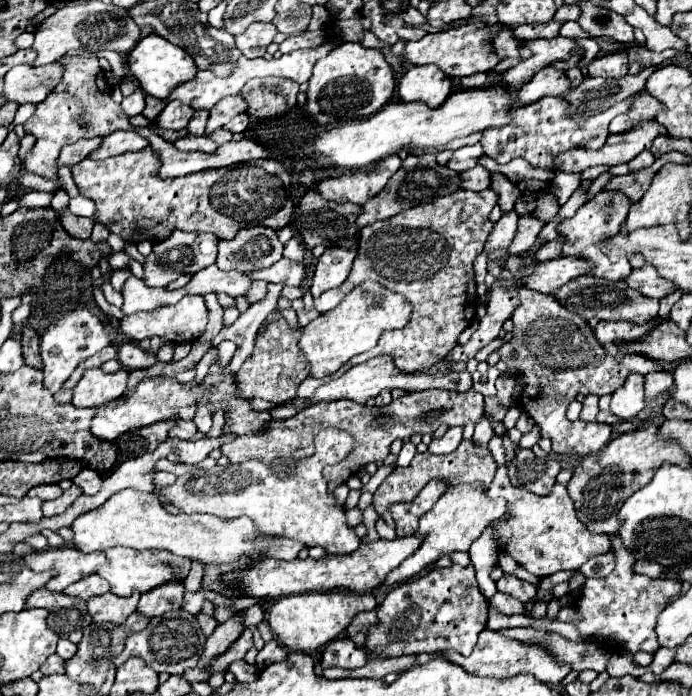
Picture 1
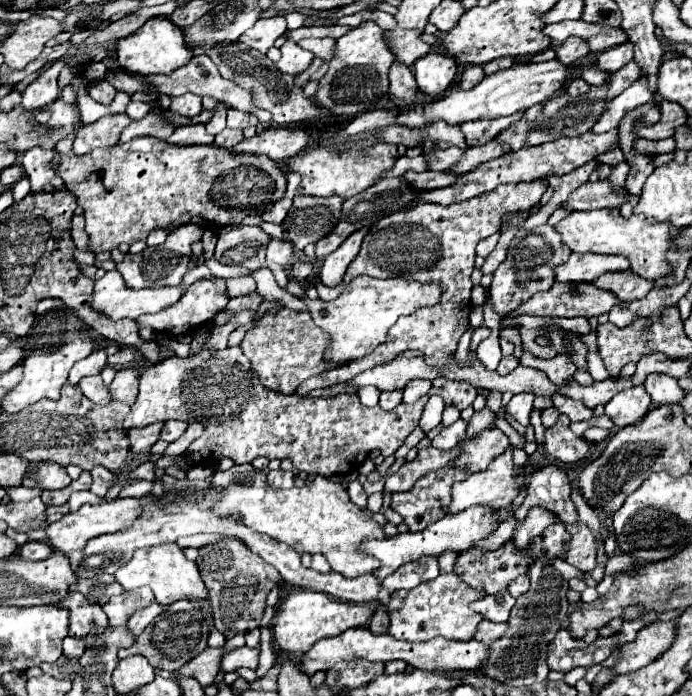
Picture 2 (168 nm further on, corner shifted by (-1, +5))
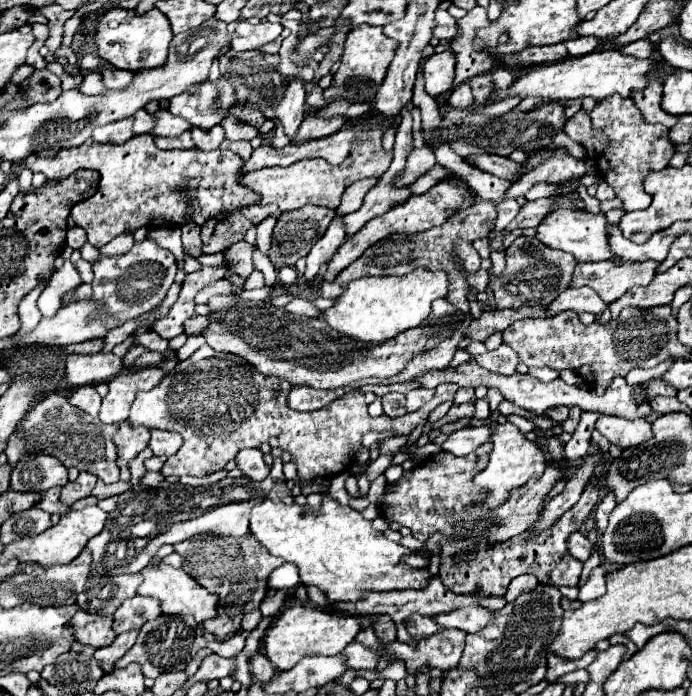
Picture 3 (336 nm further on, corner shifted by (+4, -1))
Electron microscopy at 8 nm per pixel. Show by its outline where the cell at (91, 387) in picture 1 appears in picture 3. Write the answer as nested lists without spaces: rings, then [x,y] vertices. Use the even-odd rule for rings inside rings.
[[[84,385],[84,387],[76,387],[70,395],[70,401],[72,405],[80,407],[82,411],[86,411],[88,415],[92,417],[98,417],[98,411],[100,411],[100,403],[102,403],[102,397],[96,393],[96,389],[92,385]]]

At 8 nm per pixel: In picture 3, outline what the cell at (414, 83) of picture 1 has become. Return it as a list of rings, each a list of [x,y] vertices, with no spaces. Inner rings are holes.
[[[442,51],[442,53],[434,53],[426,59],[422,73],[424,73],[424,83],[426,83],[426,93],[432,97],[440,97],[442,93],[450,91],[452,81],[454,81],[454,53]]]

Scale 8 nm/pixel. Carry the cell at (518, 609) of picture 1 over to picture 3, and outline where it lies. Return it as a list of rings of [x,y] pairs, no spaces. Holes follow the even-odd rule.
[[[460,607],[450,613],[440,613],[436,621],[446,627],[446,629],[462,629],[466,633],[478,633],[482,631],[488,623],[492,623],[494,611],[484,609],[484,607]]]

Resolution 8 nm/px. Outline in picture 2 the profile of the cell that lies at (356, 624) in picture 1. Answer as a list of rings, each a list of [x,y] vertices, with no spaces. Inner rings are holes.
[[[379,607],[369,623],[369,631],[373,633],[385,633],[389,631],[389,615],[387,615],[387,609],[385,607]]]

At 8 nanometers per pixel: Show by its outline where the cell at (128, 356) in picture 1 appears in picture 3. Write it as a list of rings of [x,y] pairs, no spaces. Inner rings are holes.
[[[96,353],[96,355],[70,355],[66,361],[68,381],[78,385],[88,385],[92,381],[106,381],[118,375],[122,369],[122,359],[114,353]]]

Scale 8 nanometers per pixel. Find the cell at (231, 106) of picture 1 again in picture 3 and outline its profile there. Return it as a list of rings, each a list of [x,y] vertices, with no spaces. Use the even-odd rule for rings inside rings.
[[[216,125],[212,129],[192,127],[192,139],[194,139],[198,149],[204,149],[204,151],[218,149],[220,143],[224,141],[224,129],[222,129],[222,125]]]

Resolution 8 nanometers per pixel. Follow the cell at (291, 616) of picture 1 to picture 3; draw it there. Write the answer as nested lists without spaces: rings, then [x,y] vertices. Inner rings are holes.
[[[296,603],[274,617],[268,633],[264,637],[264,653],[272,661],[272,665],[280,671],[292,669],[304,655],[322,653],[336,655],[342,653],[344,647],[356,637],[360,631],[358,618],[354,615],[344,615],[338,610],[324,611],[318,607],[310,607],[304,603]]]

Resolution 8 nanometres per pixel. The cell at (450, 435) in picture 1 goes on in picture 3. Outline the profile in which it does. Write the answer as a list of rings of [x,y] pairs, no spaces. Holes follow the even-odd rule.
[[[468,427],[448,435],[448,439],[442,443],[442,449],[452,455],[468,455],[488,439],[490,439],[490,427]]]

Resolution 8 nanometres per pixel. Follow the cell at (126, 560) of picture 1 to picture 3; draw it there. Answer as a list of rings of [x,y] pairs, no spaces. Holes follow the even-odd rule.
[[[150,561],[142,569],[142,585],[138,587],[138,595],[154,597],[160,601],[164,615],[192,615],[198,623],[204,623],[206,619],[212,619],[216,615],[216,595],[200,587],[190,575],[186,575],[182,569],[174,569],[172,565],[160,561]]]

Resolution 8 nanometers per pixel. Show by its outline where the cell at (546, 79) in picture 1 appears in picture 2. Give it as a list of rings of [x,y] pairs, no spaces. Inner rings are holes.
[[[577,37],[567,39],[563,45],[553,45],[551,49],[555,49],[557,57],[561,57],[565,63],[573,63],[573,61],[581,61],[583,57],[589,55],[589,45]]]

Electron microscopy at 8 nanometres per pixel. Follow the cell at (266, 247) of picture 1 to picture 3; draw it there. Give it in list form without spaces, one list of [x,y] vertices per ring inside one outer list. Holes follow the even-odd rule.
[[[240,241],[236,245],[232,245],[230,249],[224,251],[226,263],[230,269],[234,269],[240,277],[250,277],[250,273],[254,271],[252,265],[252,253],[254,253],[254,245],[250,245],[248,241]]]

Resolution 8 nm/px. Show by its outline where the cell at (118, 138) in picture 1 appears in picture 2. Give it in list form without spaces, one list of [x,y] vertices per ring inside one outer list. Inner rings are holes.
[[[157,107],[145,119],[131,121],[131,125],[121,133],[119,143],[127,143],[133,137],[141,137],[141,135],[153,135],[157,139],[167,139],[173,133],[173,129],[175,129],[175,123],[171,123],[169,119],[165,119],[161,115],[161,109]]]

